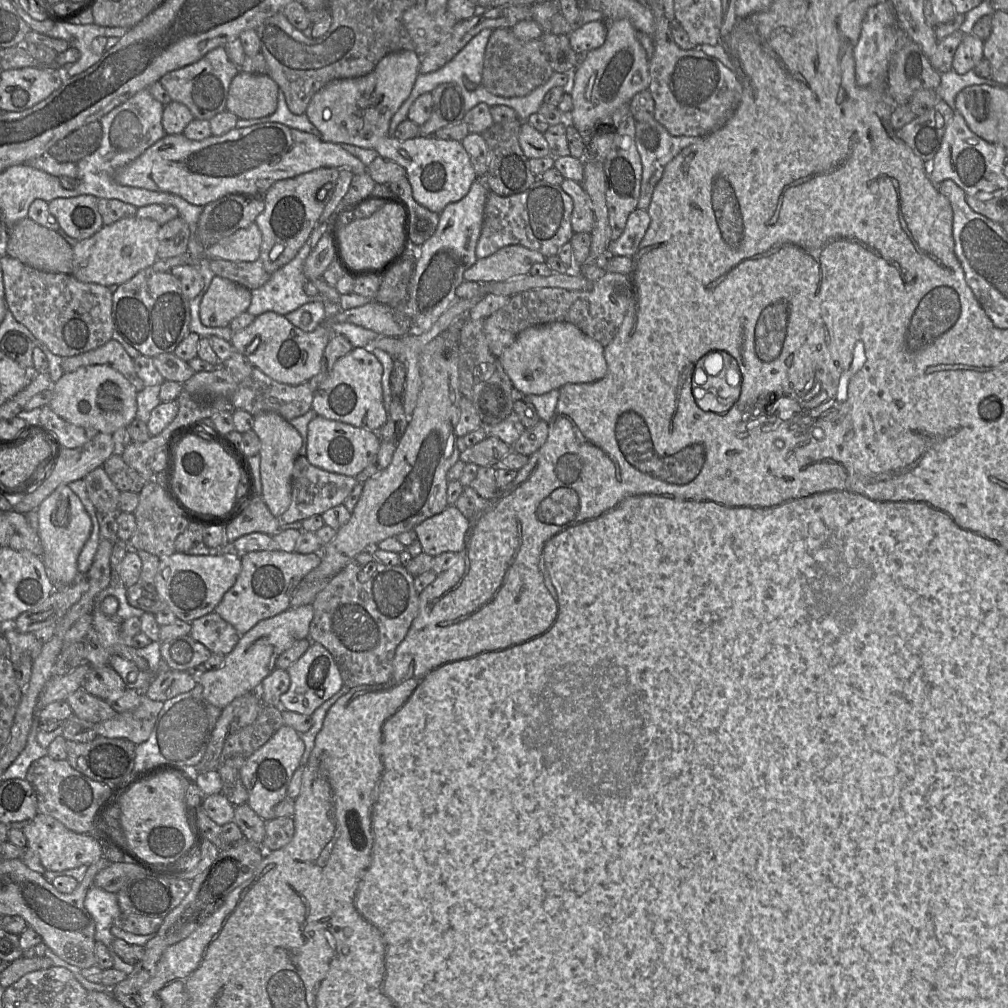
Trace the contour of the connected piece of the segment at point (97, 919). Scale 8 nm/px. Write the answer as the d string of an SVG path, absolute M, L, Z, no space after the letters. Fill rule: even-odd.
M101 857L97 862L86 866L86 872L80 882L87 887L84 905L95 923L95 940L102 942L111 954L119 958L113 949L112 942L115 937L110 931L114 920L121 915L117 896L94 885L95 876L108 864L108 860Z

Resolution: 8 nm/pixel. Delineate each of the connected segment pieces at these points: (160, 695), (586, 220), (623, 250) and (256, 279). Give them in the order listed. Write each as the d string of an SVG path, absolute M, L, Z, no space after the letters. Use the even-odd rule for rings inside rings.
M168 669L156 673L145 694L151 700L165 702L192 690L197 684L197 676L183 670Z
M565 178L560 186L573 199L571 225L574 233L591 233L595 226L595 216L591 199L582 184Z
M636 208L630 213L621 236L612 240L608 249L614 256L633 257L650 225L647 210Z
M260 258L253 262L211 259L210 268L215 276L228 279L249 290L263 286L271 277Z

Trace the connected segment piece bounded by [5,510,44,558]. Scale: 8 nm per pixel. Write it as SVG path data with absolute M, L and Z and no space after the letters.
M5 511L6 519L11 527L9 547L18 551L29 551L40 558L43 557L43 546L37 531L28 523L25 514Z

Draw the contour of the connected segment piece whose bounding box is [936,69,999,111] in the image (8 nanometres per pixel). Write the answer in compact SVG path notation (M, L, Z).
M974 69L965 74L958 74L951 70L941 73L940 85L936 91L939 98L944 100L955 111L955 98L961 90L968 86L983 84L999 86L991 77L979 77Z

